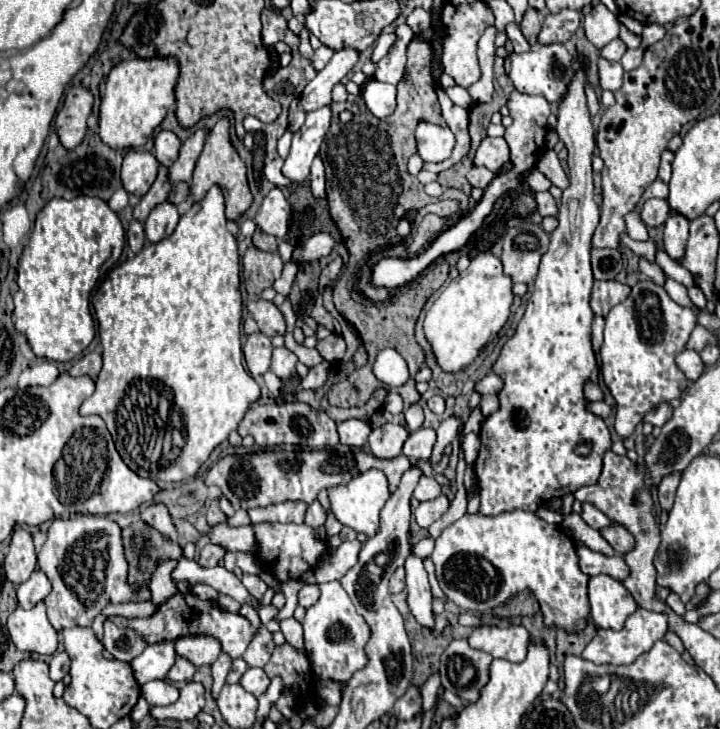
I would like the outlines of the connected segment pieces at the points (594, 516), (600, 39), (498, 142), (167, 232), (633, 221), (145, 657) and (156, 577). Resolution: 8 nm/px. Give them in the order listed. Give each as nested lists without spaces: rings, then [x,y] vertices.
[[[585,502],[585,504],[583,504],[581,518],[583,518],[591,528],[597,528],[597,530],[601,530],[601,528],[605,528],[605,526],[609,526],[609,524],[611,524],[611,520],[609,520],[601,510],[589,502]]]
[[[601,2],[597,6],[593,6],[593,10],[585,16],[583,28],[585,28],[587,40],[593,46],[597,46],[599,50],[619,36],[619,20],[617,20],[617,16],[611,14]]]
[[[483,138],[475,154],[475,166],[485,166],[491,172],[499,172],[509,160],[509,146],[505,138]]]
[[[163,202],[159,206],[155,206],[155,210],[151,210],[145,226],[145,236],[151,244],[161,242],[163,238],[169,238],[175,230],[175,226],[179,224],[179,214],[177,208],[169,202]]]
[[[637,208],[635,212],[631,212],[631,214],[627,214],[627,218],[625,218],[625,222],[627,222],[627,234],[633,238],[633,240],[647,240],[649,236],[647,236],[647,228],[645,228],[645,224],[641,222],[641,218],[639,218],[639,210],[641,208]]]
[[[161,642],[155,646],[147,646],[145,652],[131,662],[131,668],[135,672],[135,680],[143,684],[149,680],[165,678],[173,664],[175,664],[173,642]]]
[[[167,558],[167,560],[159,560],[153,576],[151,576],[151,596],[153,602],[163,602],[167,600],[171,594],[175,594],[175,584],[171,582],[171,572],[177,568],[177,560],[175,558]]]

